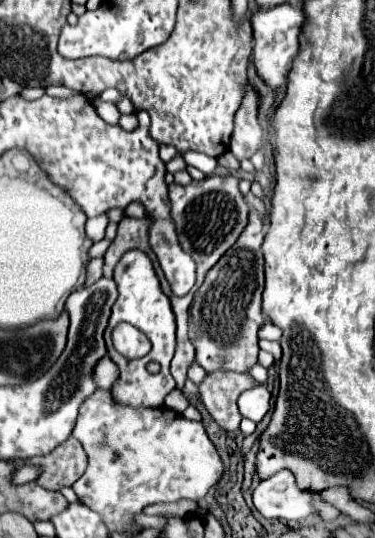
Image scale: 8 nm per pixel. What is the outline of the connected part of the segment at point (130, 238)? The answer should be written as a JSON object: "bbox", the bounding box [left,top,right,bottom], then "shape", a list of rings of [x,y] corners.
{"bbox":[103,216,157,278],"shape":[[[125,216],[121,222],[119,222],[119,230],[117,230],[117,236],[115,240],[111,242],[109,250],[105,252],[105,268],[103,268],[103,276],[105,278],[111,278],[113,276],[113,270],[117,266],[117,262],[121,260],[121,256],[127,252],[127,250],[143,250],[153,264],[157,264],[157,258],[149,246],[149,228],[151,228],[151,218],[129,218]]]}

